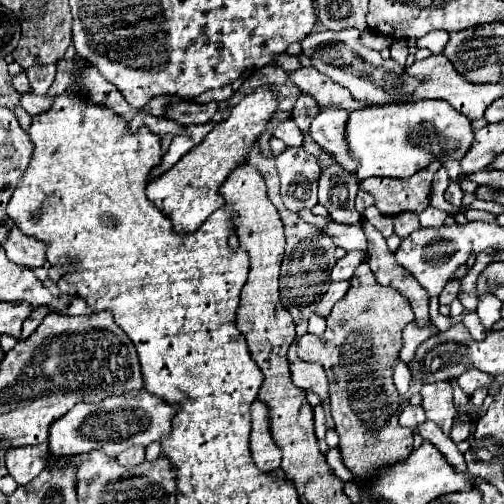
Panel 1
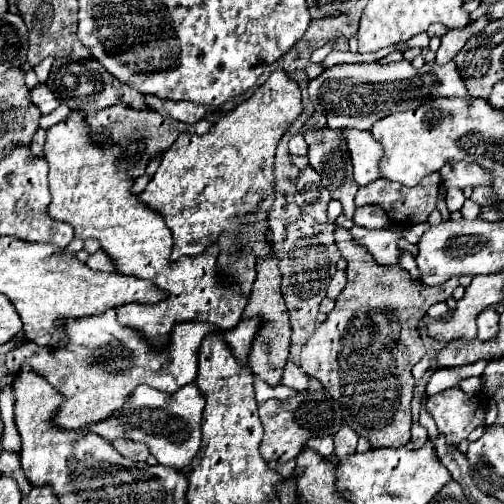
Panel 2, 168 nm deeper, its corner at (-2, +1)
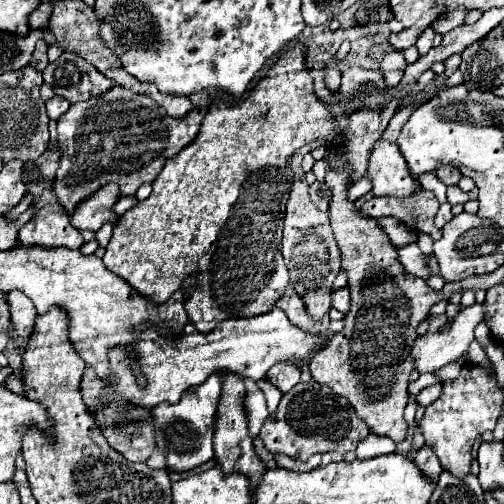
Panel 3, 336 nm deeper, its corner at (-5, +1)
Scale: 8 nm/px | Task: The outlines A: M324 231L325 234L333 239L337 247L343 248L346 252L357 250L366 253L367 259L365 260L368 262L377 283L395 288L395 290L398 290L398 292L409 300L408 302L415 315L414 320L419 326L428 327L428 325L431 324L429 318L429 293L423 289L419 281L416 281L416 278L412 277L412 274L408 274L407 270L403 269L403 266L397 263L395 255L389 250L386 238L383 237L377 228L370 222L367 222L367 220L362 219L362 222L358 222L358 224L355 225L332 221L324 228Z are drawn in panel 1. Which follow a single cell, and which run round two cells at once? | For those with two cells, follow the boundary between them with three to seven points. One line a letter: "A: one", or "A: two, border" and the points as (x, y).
A: two, border (362, 222), (367, 242), (367, 253)

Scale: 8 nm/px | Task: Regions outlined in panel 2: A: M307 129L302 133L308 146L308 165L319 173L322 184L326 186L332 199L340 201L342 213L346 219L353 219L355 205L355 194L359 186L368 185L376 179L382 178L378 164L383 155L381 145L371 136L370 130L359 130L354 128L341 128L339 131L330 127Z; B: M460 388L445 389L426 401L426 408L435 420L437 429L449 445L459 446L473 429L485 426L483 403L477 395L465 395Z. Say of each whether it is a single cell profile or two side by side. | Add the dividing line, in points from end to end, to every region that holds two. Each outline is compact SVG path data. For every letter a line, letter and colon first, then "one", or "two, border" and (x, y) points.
A: two, border (339, 131), (339, 139), (349, 155), (353, 179), (360, 185)
B: one

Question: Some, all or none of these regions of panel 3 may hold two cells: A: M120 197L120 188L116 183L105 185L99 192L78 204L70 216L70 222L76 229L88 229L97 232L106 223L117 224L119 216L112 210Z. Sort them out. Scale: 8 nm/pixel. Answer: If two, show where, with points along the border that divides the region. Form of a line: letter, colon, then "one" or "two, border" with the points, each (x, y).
A: one

